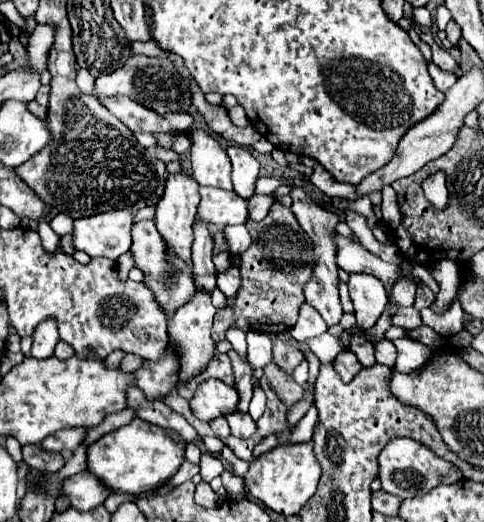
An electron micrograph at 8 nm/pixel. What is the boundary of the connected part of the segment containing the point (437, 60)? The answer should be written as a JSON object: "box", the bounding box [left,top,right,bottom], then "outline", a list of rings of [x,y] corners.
{"box":[420,34,458,76],"outline":[[[425,34],[420,35],[420,38],[430,46],[432,51],[432,62],[434,62],[440,70],[458,76],[458,62],[456,62],[444,48],[438,46],[433,36],[431,34]]]}

